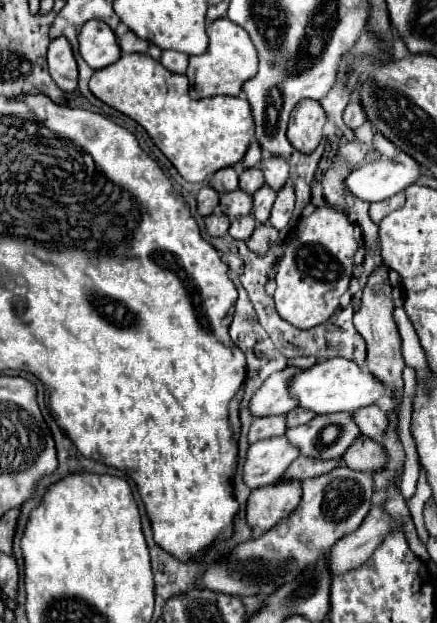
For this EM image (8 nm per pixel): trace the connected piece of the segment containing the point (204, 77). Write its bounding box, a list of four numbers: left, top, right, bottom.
[185,18,257,100]

